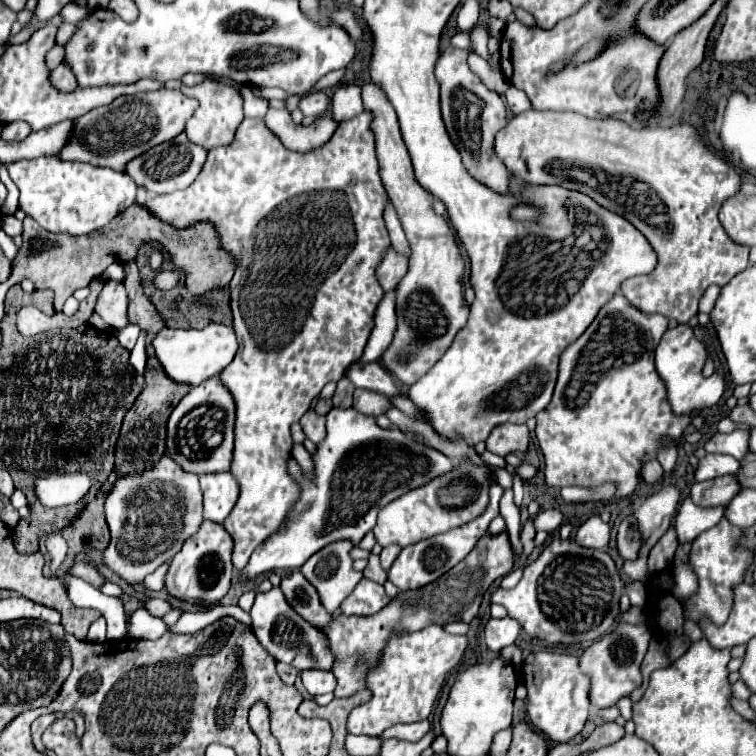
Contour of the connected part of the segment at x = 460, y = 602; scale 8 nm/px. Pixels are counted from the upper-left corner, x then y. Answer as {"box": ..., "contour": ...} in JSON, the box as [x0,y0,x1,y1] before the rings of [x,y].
{"box":[325,531,513,697],"contour":[[[507,531],[499,535],[483,535],[479,543],[473,547],[473,551],[457,563],[451,571],[447,571],[437,581],[417,589],[417,591],[405,591],[399,593],[397,599],[393,599],[383,611],[371,617],[347,617],[337,615],[329,627],[325,627],[325,633],[329,637],[329,645],[333,655],[337,657],[337,663],[333,667],[333,675],[337,677],[335,697],[349,697],[359,689],[365,689],[365,675],[369,667],[377,663],[377,657],[381,655],[389,635],[393,629],[407,629],[417,631],[425,629],[427,625],[445,625],[451,621],[463,621],[469,623],[481,605],[481,599],[487,591],[487,587],[497,579],[507,575],[513,569],[513,549],[509,543]]]}

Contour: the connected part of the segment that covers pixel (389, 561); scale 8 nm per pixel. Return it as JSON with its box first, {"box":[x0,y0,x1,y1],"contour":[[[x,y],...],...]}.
{"box":[379,545,401,569],"contour":[[[387,545],[387,547],[383,547],[383,551],[381,551],[381,555],[379,555],[381,567],[383,567],[383,569],[389,569],[389,567],[393,565],[393,561],[397,559],[399,551],[401,551],[399,545]]]}

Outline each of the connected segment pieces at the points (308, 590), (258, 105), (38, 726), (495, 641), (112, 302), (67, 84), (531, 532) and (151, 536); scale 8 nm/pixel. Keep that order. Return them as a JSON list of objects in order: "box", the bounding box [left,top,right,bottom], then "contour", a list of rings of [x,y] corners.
[{"box":[281,571,331,627],"contour":[[[289,571],[283,577],[281,589],[287,597],[287,601],[291,603],[291,607],[303,617],[307,619],[311,625],[315,627],[325,627],[331,621],[331,613],[325,611],[317,589],[301,575],[301,571]]]},{"box":[237,85,267,117],"contour":[[[241,85],[237,87],[241,99],[243,99],[243,111],[245,111],[245,117],[263,117],[265,111],[267,111],[267,101],[261,99],[261,97],[255,97],[253,93],[253,87],[249,85]]]},{"box":[31,713,58,752],"contour":[[[53,713],[51,714],[47,714],[47,715],[42,715],[40,717],[38,717],[31,725],[31,735],[32,735],[32,742],[33,742],[33,745],[35,747],[35,749],[39,752],[45,752],[45,748],[44,746],[35,746],[35,744],[40,744],[41,742],[41,735],[42,733],[44,732],[44,730],[49,727],[49,725],[51,725],[51,723],[53,723],[53,720],[55,718],[57,718],[58,716],[56,716],[55,714],[53,715]]]},{"box":[485,617,521,651],"contour":[[[503,617],[503,619],[489,619],[485,625],[485,643],[491,651],[501,651],[507,645],[513,645],[515,639],[519,637],[521,625],[511,619],[511,617]]]},{"box":[95,281,129,329],"contour":[[[107,281],[99,295],[95,313],[101,315],[103,321],[111,325],[113,329],[121,329],[129,323],[127,321],[127,303],[129,303],[129,297],[127,297],[125,285],[119,281]]]},{"box":[51,61,77,91],"contour":[[[67,61],[59,63],[59,65],[51,71],[51,81],[53,81],[53,85],[55,85],[57,89],[61,89],[61,91],[73,91],[73,89],[77,87],[77,79],[75,79],[73,69],[69,67]]]},{"box":[521,517,535,555],"contour":[[[529,517],[529,521],[523,525],[523,529],[521,529],[521,543],[523,543],[523,553],[525,555],[531,555],[531,551],[535,549],[535,543],[533,543],[533,539],[535,539],[535,525],[533,525],[533,519]]]},{"box":[101,455,201,585],"contour":[[[163,455],[153,469],[143,471],[139,475],[125,475],[115,481],[113,489],[105,499],[105,519],[111,531],[111,541],[103,551],[101,563],[109,567],[113,573],[117,573],[127,585],[137,585],[159,565],[169,561],[181,549],[187,537],[197,533],[197,527],[201,525],[199,477],[189,475],[187,471],[181,471],[181,467],[177,467],[169,459],[169,455]]]}]

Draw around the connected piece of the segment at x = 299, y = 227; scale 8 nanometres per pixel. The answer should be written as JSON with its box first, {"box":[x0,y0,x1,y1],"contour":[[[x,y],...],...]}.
{"box":[145,113,389,571],"contour":[[[361,113],[349,121],[339,123],[337,131],[333,133],[333,137],[329,139],[329,143],[325,147],[311,151],[311,153],[305,153],[305,155],[295,153],[295,151],[287,151],[283,147],[283,143],[267,129],[263,119],[243,119],[243,123],[237,129],[235,141],[227,147],[211,149],[207,153],[207,161],[203,165],[199,177],[185,191],[175,191],[169,195],[153,197],[145,203],[145,209],[153,217],[161,219],[163,223],[169,223],[171,227],[175,227],[179,231],[193,227],[195,223],[211,223],[215,227],[217,237],[219,237],[221,249],[225,249],[237,261],[235,275],[229,281],[229,291],[231,291],[233,331],[237,335],[239,349],[233,361],[229,363],[229,367],[225,367],[219,375],[221,383],[229,389],[229,393],[233,395],[233,401],[235,401],[235,451],[233,451],[233,461],[231,461],[229,471],[239,483],[239,497],[237,497],[233,511],[223,521],[223,527],[233,537],[233,567],[235,567],[235,571],[239,571],[239,567],[245,567],[245,561],[249,561],[249,555],[255,551],[255,547],[261,543],[261,539],[267,539],[269,535],[273,535],[273,531],[277,531],[277,527],[281,525],[281,519],[285,519],[285,511],[289,511],[289,507],[293,507],[293,499],[297,499],[297,483],[293,483],[289,479],[289,473],[285,473],[285,457],[289,457],[291,445],[293,445],[293,439],[289,433],[291,423],[299,421],[307,413],[307,409],[311,407],[311,401],[315,397],[319,397],[323,385],[327,385],[329,381],[339,381],[343,377],[343,371],[347,369],[347,365],[357,361],[363,355],[363,349],[365,349],[367,339],[369,339],[371,329],[373,329],[375,309],[385,295],[385,291],[381,289],[381,285],[375,277],[375,267],[381,261],[383,251],[389,247],[389,235],[387,235],[385,221],[383,221],[387,193],[385,193],[385,187],[383,187],[381,177],[379,177],[379,165],[377,165],[377,157],[375,157],[375,139],[373,139],[373,133],[369,131],[369,119],[373,119],[373,115]]]}

